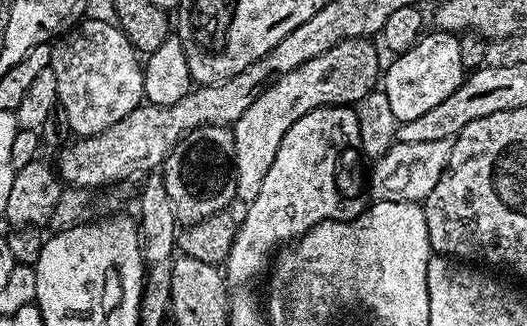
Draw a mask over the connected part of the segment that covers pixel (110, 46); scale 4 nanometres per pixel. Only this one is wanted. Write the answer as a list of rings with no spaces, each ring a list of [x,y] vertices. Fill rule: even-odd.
[[[84,18],[70,31],[58,36],[51,49],[51,66],[57,76],[58,104],[65,107],[69,127],[76,136],[96,135],[109,125],[121,121],[134,107],[144,102],[143,68],[140,56],[129,41],[129,37],[114,22],[106,23]]]

